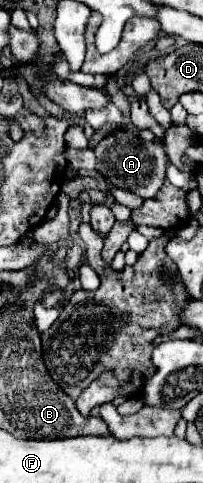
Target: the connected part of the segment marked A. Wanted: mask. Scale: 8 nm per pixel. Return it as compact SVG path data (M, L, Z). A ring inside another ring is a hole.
M122 128L108 134L96 148L96 174L106 178L114 188L130 190L142 198L152 198L166 180L168 156L162 144L144 142L138 134L138 128Z

